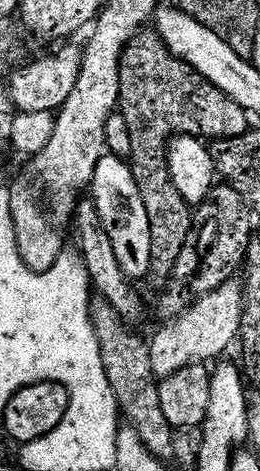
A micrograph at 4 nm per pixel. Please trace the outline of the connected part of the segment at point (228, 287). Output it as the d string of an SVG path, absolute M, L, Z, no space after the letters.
M232 280L226 282L221 288L209 292L204 298L195 301L184 314L180 314L178 318L163 324L163 327L155 335L150 335L151 363L156 379L162 380L173 376L173 372L186 366L210 363L210 358L216 357L215 359L218 359L223 356L218 356L218 354L225 353L234 342L237 342L240 337L239 325L243 319L243 286L237 283L238 281Z

